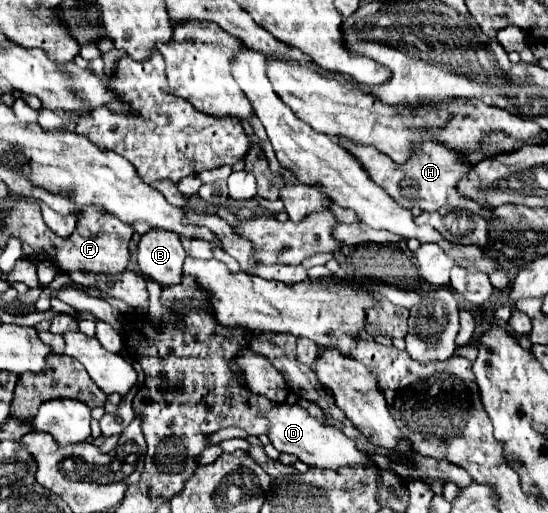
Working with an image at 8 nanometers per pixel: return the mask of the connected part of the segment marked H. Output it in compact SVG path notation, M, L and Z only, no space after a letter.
M348 140L348 150L368 168L368 174L372 176L372 180L382 190L386 190L402 208L418 206L422 212L434 212L440 206L454 206L454 208L470 210L474 214L482 216L484 220L494 220L492 208L478 204L476 200L468 198L466 194L462 194L458 190L460 180L464 176L468 176L468 172L474 168L474 164L470 164L464 154L458 154L454 150L448 150L448 148L440 148L434 142L424 142L406 164L396 164L390 156L378 152L372 146L362 146L362 144Z

